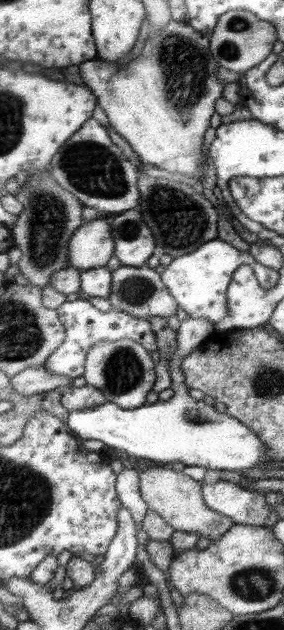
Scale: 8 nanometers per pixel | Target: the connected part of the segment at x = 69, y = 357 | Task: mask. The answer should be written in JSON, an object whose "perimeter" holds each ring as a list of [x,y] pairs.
{"perimeter":[[[83,296],[73,301],[65,301],[56,311],[60,312],[63,324],[66,325],[66,340],[44,364],[44,367],[51,374],[60,374],[73,379],[83,376],[88,351],[98,342],[129,339],[138,342],[149,352],[158,350],[158,336],[154,333],[152,324],[148,319],[135,318],[122,310],[113,308],[103,311],[95,308],[92,302]]]}

